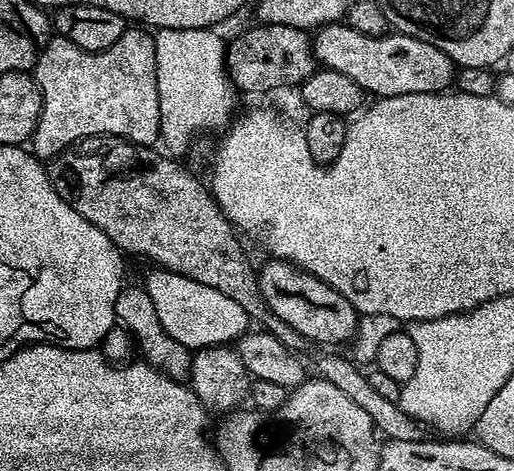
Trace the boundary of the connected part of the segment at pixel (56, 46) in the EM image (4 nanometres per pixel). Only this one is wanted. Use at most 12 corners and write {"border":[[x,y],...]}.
{"border":[[145,27],[103,52],[51,35],[32,75],[49,162],[89,136],[159,143]]}

